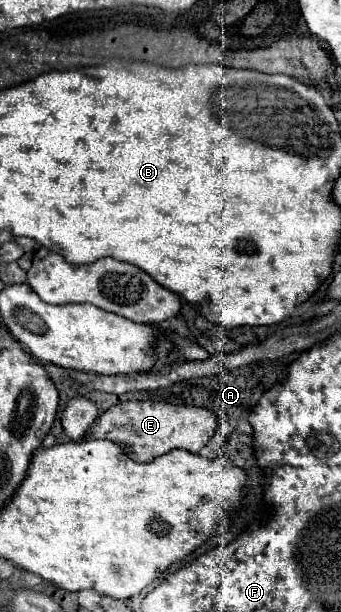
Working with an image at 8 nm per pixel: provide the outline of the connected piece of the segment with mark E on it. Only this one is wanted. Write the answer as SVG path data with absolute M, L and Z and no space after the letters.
M122 402L108 408L90 428L94 438L106 438L124 448L124 452L136 462L150 462L156 456L182 448L188 452L198 452L216 434L220 420L214 412L198 406L172 406L166 402Z

